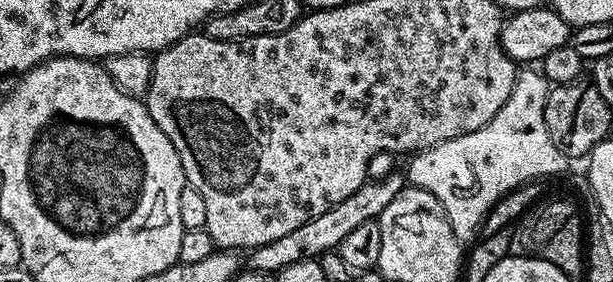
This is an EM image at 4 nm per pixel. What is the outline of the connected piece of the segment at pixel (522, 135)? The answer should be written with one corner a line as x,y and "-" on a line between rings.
519,69
512,96
508,96
504,108
500,108
500,112
496,112
496,116
492,116
492,120
488,120
484,128
476,128
476,132
468,132
464,136
444,140
427,150
419,150
407,161
411,162
404,168
405,181
436,196
436,200
444,208
448,224
452,224
452,232
458,242
473,243
479,237
482,222
489,211
511,190
542,180
545,174
558,174
568,166
568,160
562,155
560,148
552,144
552,136
548,136
548,128
544,124
544,104
551,89
551,83
537,69

